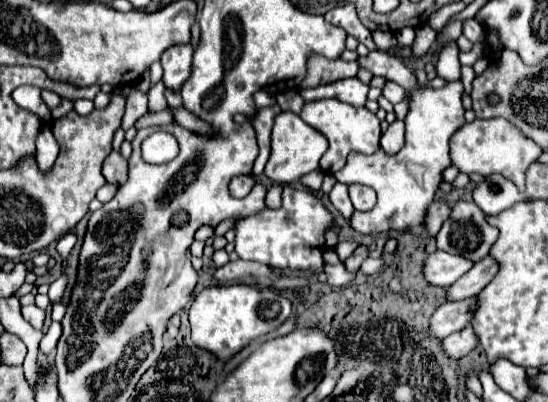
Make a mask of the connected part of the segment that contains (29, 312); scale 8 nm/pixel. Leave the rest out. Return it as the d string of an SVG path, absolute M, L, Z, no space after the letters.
M35 304L31 306L21 307L21 313L27 323L31 323L35 329L41 329L43 327L43 321L45 321L45 313L39 309Z

